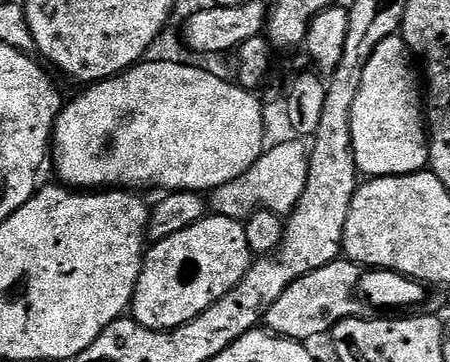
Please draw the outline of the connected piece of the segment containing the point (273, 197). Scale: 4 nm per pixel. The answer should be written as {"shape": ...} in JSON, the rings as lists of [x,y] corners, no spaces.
{"shape":[[[292,140],[270,144],[261,158],[246,173],[239,175],[239,179],[231,179],[231,183],[212,190],[207,201],[208,208],[218,217],[238,219],[250,217],[258,211],[282,215],[292,213],[303,195],[303,187],[307,187],[310,155],[304,140]]]}

